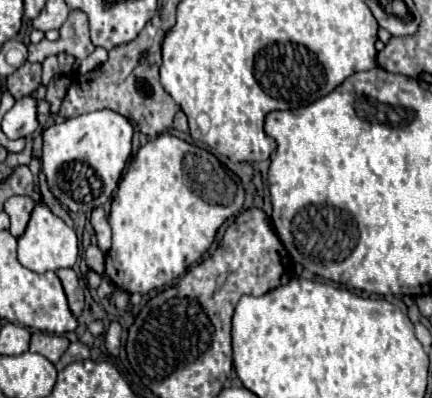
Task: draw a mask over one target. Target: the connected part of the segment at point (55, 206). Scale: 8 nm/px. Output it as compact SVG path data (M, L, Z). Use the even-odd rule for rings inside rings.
M40 173L38 177L39 190L42 196L43 202L49 207L49 209L58 217L60 217L68 226L73 227L74 223L67 210L65 210L59 201L52 195L49 190L46 177L43 173Z

